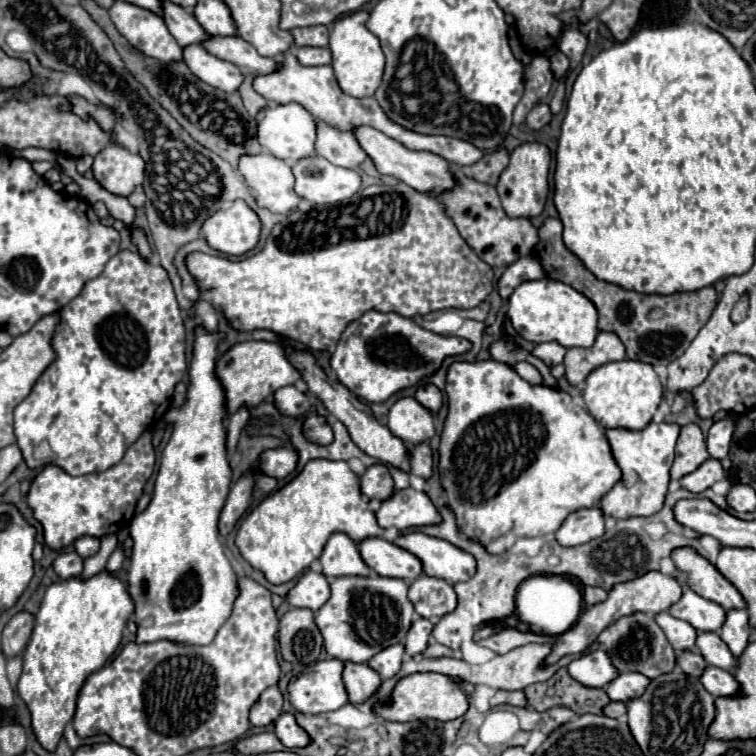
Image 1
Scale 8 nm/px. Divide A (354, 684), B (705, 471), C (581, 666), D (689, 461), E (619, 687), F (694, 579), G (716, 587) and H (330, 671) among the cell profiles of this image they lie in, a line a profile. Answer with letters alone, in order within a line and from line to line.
A
B
C
D
E
F G
H

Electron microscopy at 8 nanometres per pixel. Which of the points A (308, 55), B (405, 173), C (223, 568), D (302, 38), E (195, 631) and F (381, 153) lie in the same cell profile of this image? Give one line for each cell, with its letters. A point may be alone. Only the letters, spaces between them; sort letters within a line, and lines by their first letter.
A
B F
C E
D

